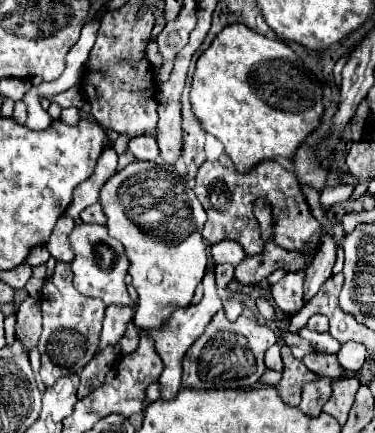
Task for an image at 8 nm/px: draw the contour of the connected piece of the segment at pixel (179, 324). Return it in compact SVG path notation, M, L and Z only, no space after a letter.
M206 273L202 280L204 294L203 301L199 305L191 305L185 309L175 311L175 315L171 315L171 319L167 319L167 323L163 323L163 327L159 327L159 331L147 331L147 335L153 339L153 347L157 351L157 355L163 361L163 373L159 377L159 387L161 387L161 399L173 399L179 389L181 389L181 363L183 363L183 355L187 353L187 349L195 343L195 339L199 339L199 335L203 335L207 323L211 321L211 317L223 307L221 305L221 297L215 292L215 281Z

